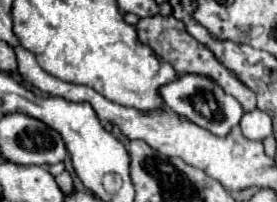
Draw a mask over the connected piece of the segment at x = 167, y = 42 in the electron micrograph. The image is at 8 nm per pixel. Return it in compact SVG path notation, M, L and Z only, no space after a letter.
M150 16L150 18L140 18L140 22L136 24L136 30L138 30L138 38L140 42L144 42L146 46L150 46L162 60L166 60L168 64L174 66L174 70L178 74L198 74L198 76L206 76L210 80L214 80L218 86L222 86L222 90L230 96L234 96L242 108L248 112L248 110L254 110L257 108L256 94L244 86L238 76L226 68L210 48L206 48L204 44L200 44L196 38L192 38L188 32L186 32L186 24L174 16Z

